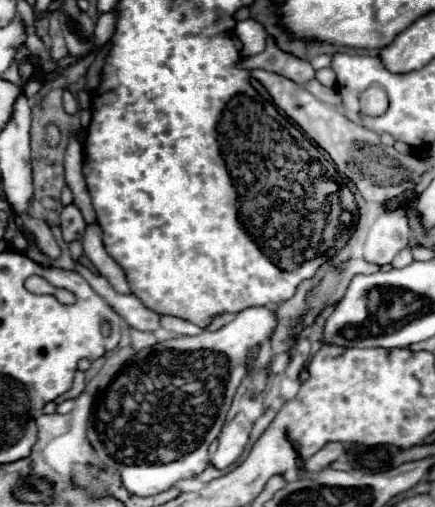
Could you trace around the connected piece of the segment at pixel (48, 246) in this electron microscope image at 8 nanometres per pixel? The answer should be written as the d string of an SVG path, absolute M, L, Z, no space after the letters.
M27 218L25 220L25 228L29 230L29 234L33 234L35 238L35 246L49 258L57 258L61 254L49 226L45 220L39 220L39 218Z

